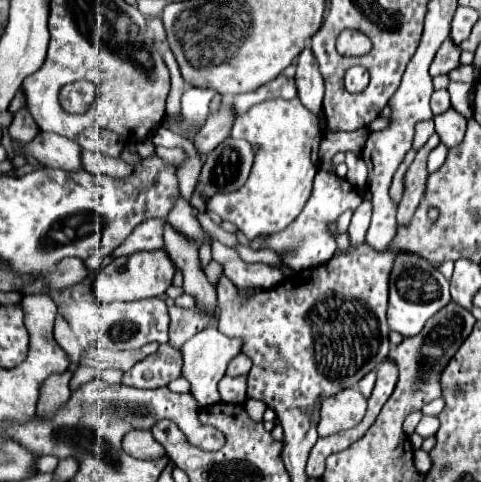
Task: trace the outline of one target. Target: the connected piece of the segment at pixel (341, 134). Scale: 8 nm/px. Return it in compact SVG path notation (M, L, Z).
M368 129L360 131L330 131L324 133L320 143L320 167L326 171L332 171L330 161L338 151L362 151L364 143L368 139Z

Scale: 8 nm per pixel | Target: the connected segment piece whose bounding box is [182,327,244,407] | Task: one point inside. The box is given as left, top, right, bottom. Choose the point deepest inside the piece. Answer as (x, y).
(206, 356)

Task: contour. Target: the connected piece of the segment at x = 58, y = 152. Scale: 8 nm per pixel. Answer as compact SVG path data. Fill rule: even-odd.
M40 131L34 141L24 145L24 151L42 167L58 167L64 171L82 169L80 145L74 139L66 139L56 133Z

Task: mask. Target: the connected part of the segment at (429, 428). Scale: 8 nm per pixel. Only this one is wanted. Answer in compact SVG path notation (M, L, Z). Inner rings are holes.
M422 417L422 421L416 427L416 433L422 437L430 437L438 431L438 427L440 427L440 421L436 417Z

